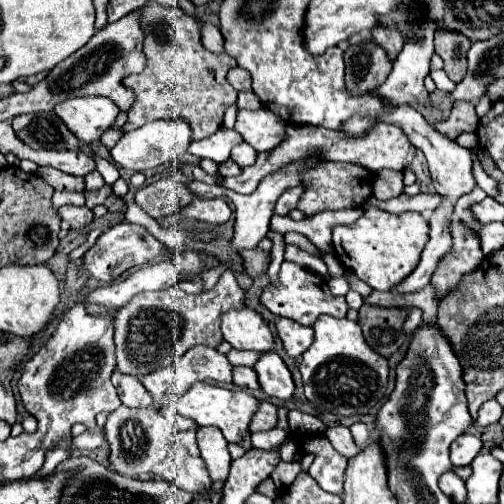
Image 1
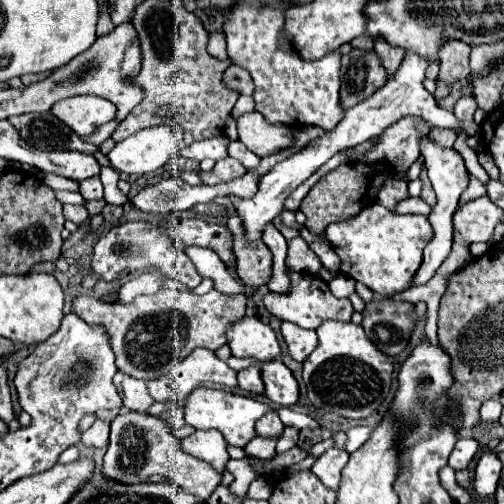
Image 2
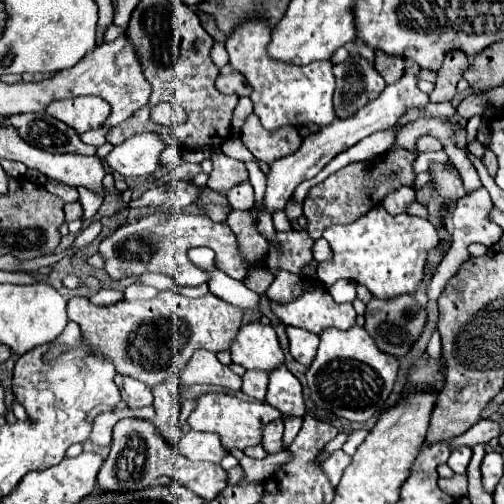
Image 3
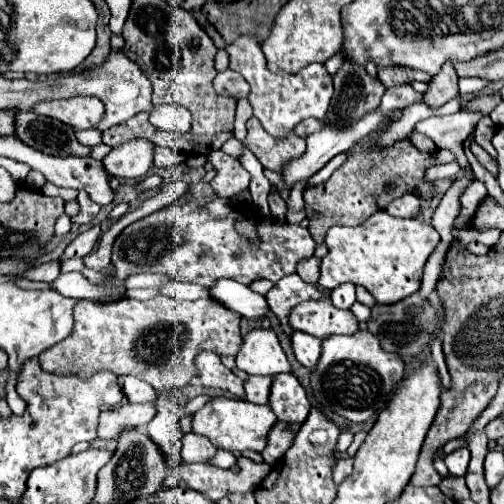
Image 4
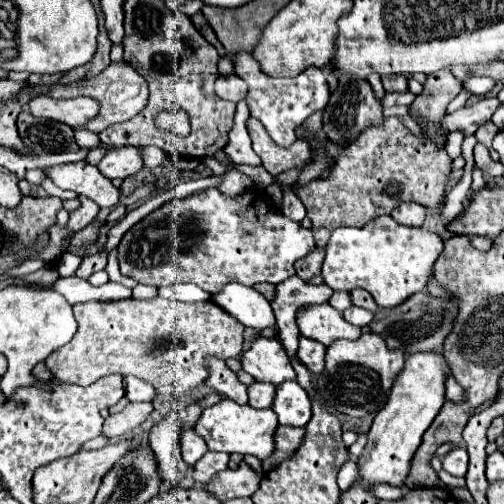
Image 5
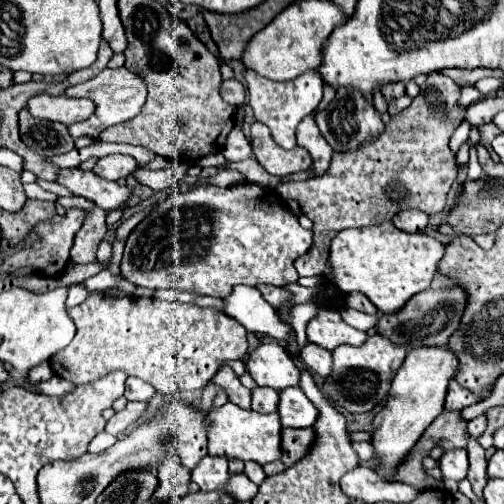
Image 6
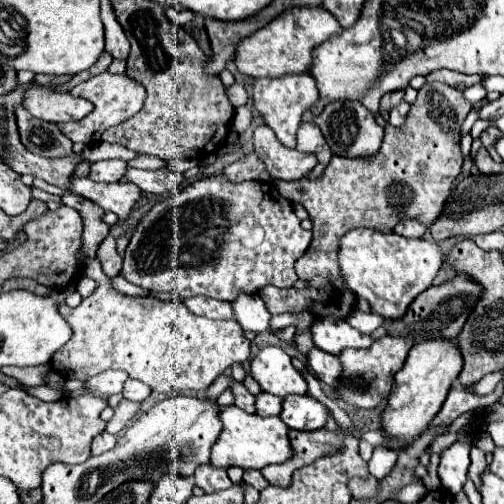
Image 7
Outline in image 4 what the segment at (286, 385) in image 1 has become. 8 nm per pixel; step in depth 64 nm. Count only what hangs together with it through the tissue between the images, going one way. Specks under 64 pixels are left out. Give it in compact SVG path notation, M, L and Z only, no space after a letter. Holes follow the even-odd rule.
M278 376L270 392L270 408L286 424L302 424L308 418L310 402L296 376Z

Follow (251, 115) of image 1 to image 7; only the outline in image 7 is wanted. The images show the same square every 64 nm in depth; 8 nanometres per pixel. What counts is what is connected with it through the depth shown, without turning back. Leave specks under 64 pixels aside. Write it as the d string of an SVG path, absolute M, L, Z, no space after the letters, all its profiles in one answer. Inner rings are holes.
M266 124L258 126L254 132L254 150L268 166L270 176L276 180L300 180L318 164L314 154L286 148Z

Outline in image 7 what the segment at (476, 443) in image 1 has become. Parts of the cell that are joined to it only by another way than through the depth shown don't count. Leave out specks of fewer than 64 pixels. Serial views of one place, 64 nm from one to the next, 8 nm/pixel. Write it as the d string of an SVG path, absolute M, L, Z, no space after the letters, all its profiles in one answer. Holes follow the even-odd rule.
M458 440L440 454L438 476L442 480L442 486L450 494L458 494L468 478L466 474L470 466L470 450L472 450L472 442Z

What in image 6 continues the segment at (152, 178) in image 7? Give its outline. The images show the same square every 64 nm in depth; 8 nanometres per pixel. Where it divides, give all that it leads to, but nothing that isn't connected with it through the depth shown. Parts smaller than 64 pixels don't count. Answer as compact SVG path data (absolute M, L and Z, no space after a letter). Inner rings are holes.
M138 168L134 170L132 174L140 184L152 188L154 192L160 192L160 190L166 190L166 188L172 188L178 180L172 172L172 168L164 168L164 170L152 170L146 168Z

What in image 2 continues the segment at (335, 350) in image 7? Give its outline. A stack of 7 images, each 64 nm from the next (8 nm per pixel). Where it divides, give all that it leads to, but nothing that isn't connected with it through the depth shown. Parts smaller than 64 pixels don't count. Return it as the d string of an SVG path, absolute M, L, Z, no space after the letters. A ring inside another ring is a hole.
M290 272L292 276L292 290L290 294L266 294L264 296L264 304L268 308L270 314L274 314L276 318L280 320L286 320L286 322L292 322L292 324L298 324L300 328L308 328L308 330L316 330L322 322L326 320L340 320L340 322L350 322L350 316L354 312L350 300L342 298L334 298L328 284L324 280L320 280L318 276L308 276L308 274L294 274Z

